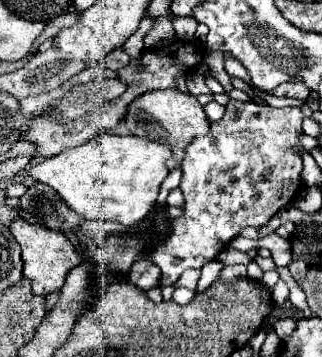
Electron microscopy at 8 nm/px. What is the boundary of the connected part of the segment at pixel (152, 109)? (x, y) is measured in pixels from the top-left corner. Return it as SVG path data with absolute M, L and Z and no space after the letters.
M167 88L167 90L155 90L147 92L145 96L137 96L137 100L127 106L125 112L125 124L131 134L145 136L149 140L169 144L173 154L173 166L179 166L185 156L185 146L201 134L209 132L209 120L197 102L197 96L185 94L179 88Z

